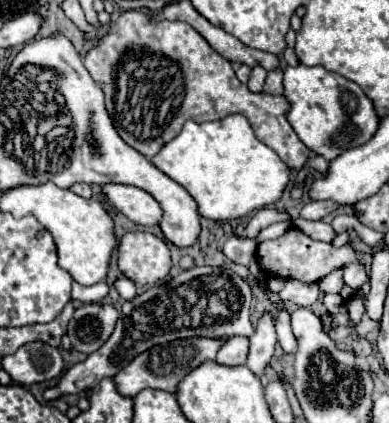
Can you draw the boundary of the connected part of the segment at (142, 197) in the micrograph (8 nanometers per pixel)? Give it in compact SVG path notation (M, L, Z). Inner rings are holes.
M116 183L104 185L102 191L106 193L108 201L136 225L152 227L160 223L162 207L150 193L132 185L116 185Z

